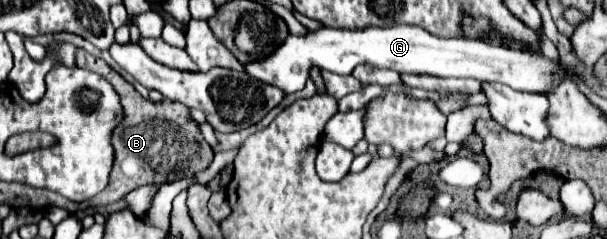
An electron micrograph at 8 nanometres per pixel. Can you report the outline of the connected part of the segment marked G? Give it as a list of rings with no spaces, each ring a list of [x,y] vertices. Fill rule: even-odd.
[[[393,25],[393,27],[365,27],[365,29],[329,29],[307,31],[305,35],[287,35],[287,39],[267,57],[245,63],[245,71],[269,85],[283,89],[285,93],[297,93],[305,87],[309,71],[313,67],[331,71],[337,75],[349,75],[357,65],[375,65],[393,69],[397,73],[425,73],[435,77],[471,77],[477,81],[499,81],[519,91],[549,93],[557,85],[567,81],[585,81],[577,65],[567,65],[561,59],[547,59],[543,53],[513,51],[509,47],[495,47],[475,39],[441,39],[415,25]]]

